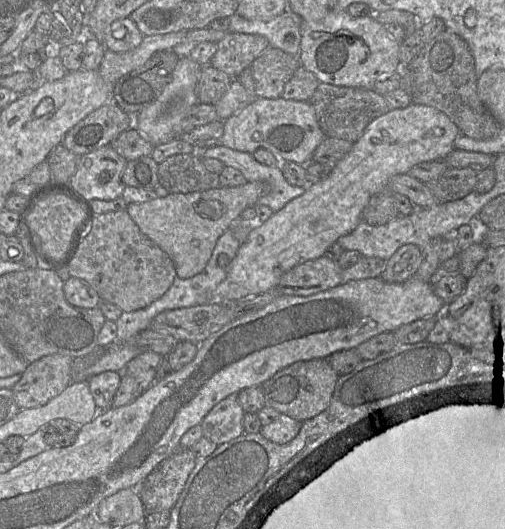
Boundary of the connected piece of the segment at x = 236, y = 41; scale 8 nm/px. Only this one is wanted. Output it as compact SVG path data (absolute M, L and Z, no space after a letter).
M227 32L226 36L217 42L217 51L209 65L237 79L240 73L250 67L269 47L269 41L264 36Z

